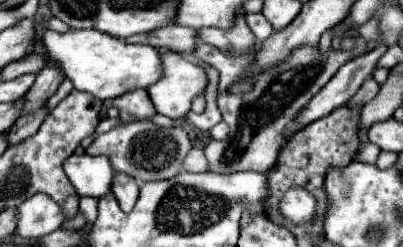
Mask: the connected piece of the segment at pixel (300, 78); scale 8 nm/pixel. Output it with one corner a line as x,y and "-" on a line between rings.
362,36
356,38
356,48
352,52
342,52
342,50
330,50
326,54
320,54
318,48
302,46
294,50
290,60
284,64
262,72
256,76
254,88
244,94
232,94
228,92
230,86
240,80
246,70
250,70
250,62
254,60
254,52
244,54
244,56
230,56
224,54
222,50
198,42
194,56
208,62
220,72
220,84
218,84
218,108
222,112
222,118
230,122
230,134
224,140
210,140
208,146
204,148
206,160
208,160
208,170
216,174
234,174
240,170
256,170
256,172
268,172
274,162
278,160
278,154
282,146
286,144
286,138
282,136
284,126
302,110
312,96
338,72
338,68
346,62
352,60
360,54
366,52
366,40

